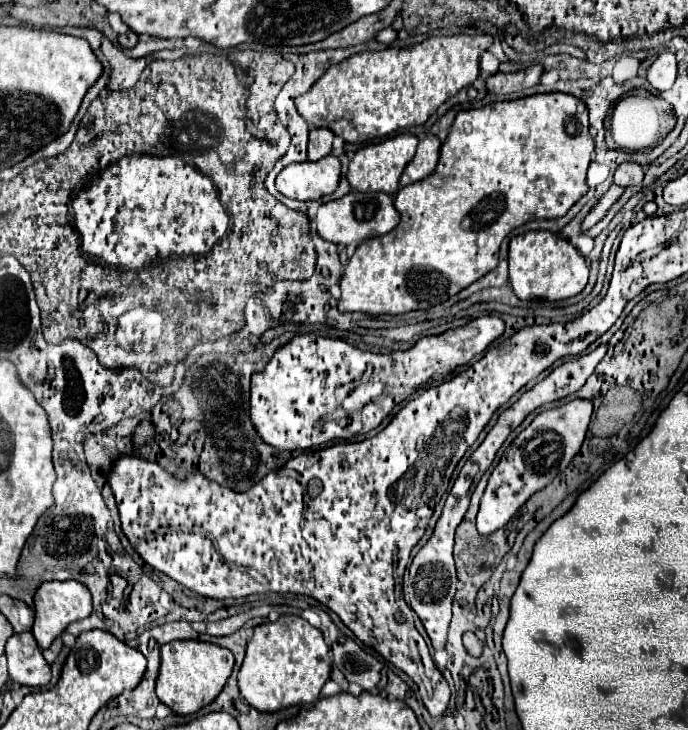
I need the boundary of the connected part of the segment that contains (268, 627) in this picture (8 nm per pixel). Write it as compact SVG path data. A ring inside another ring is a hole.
M285 614L275 622L255 626L255 634L247 644L247 654L239 670L239 690L243 698L257 710L277 712L289 706L315 704L319 692L331 674L329 646L323 634L307 620Z

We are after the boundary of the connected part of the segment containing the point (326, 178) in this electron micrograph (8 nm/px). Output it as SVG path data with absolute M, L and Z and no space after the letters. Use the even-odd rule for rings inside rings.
M329 154L317 162L301 162L285 166L275 184L277 190L293 200L317 200L321 196L333 194L339 186L341 162L337 156Z

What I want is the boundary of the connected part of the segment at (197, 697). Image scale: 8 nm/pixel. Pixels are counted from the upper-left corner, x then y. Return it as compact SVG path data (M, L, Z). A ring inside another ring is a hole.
M175 640L161 648L161 670L157 678L157 698L175 714L195 714L211 704L233 672L233 652L209 642Z

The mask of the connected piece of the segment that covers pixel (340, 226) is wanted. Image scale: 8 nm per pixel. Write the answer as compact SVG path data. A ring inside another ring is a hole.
M349 192L347 196L339 200L331 200L319 206L317 212L317 232L323 240L349 246L349 244L361 244L365 238L381 236L393 230L393 226L399 224L399 212L393 206L393 198L385 192Z

